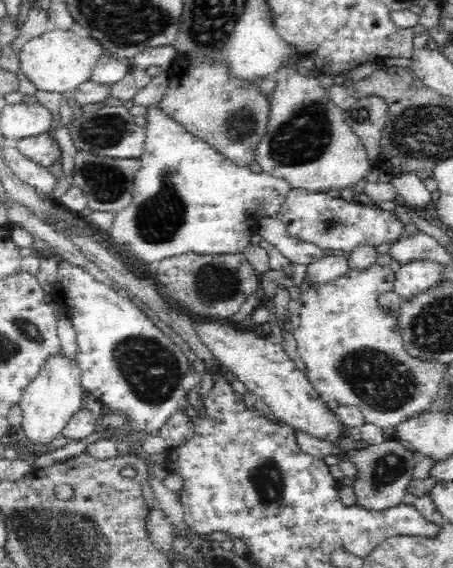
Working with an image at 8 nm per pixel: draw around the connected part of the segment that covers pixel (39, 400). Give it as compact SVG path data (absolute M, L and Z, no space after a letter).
M60 349L45 360L37 375L25 386L18 403L23 410L21 427L32 443L48 446L61 436L69 418L83 407L82 379L79 362L65 357L65 353Z

